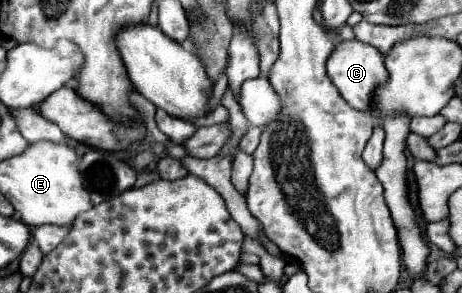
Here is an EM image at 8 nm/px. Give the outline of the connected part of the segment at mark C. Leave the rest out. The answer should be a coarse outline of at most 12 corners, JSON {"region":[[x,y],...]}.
{"region":[[341,42],[327,74],[355,110],[373,114],[387,82],[377,48]]}

